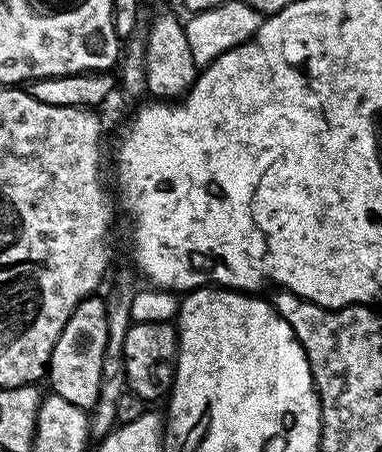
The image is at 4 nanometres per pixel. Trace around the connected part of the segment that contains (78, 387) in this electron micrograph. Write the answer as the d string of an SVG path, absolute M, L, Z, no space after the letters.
M94 295L86 297L75 307L67 327L59 335L51 351L47 382L56 396L75 403L75 407L91 411L99 399L99 383L103 379L103 355L107 347L107 311L104 300Z

